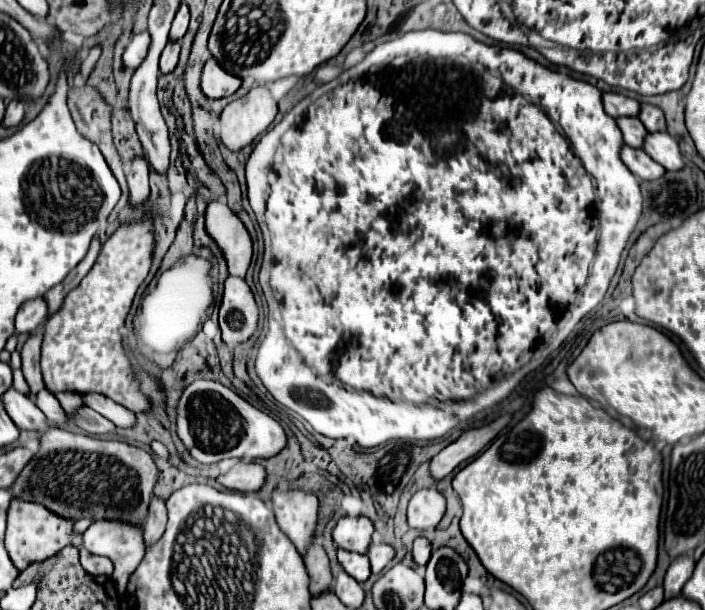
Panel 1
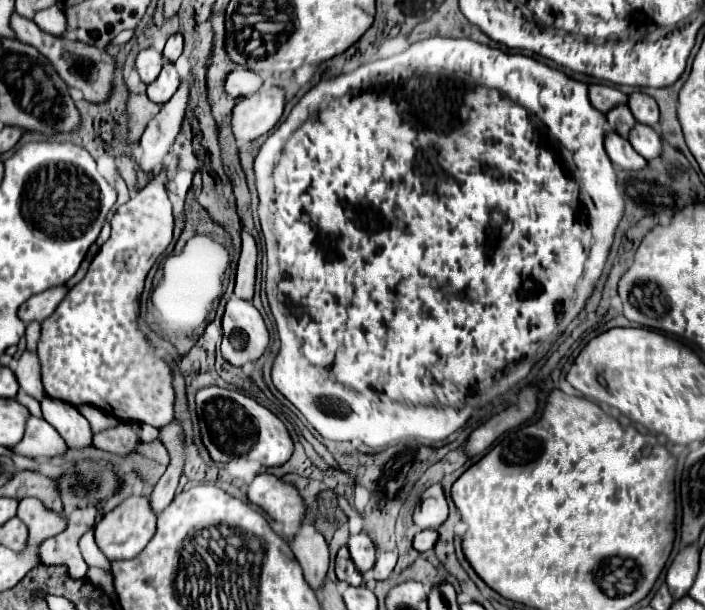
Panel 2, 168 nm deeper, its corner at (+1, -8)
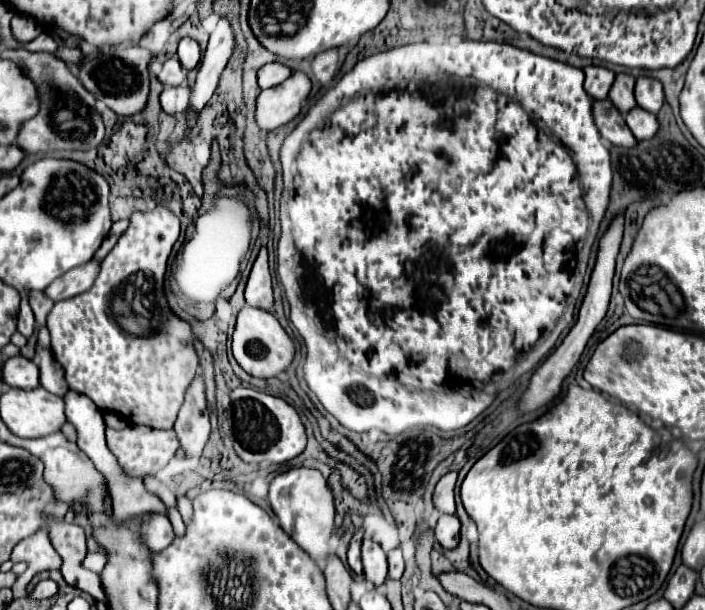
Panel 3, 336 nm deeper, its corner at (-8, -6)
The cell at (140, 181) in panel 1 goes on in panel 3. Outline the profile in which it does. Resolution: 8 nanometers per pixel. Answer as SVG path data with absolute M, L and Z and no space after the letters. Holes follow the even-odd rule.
M219 19L215 31L209 37L207 51L205 51L205 55L197 67L195 85L193 85L191 97L189 97L189 109L183 113L185 129L191 129L197 123L201 109L207 105L207 101L211 99L211 95L217 87L219 75L225 69L225 65L233 53L233 47L235 47L235 41L233 41L229 21Z

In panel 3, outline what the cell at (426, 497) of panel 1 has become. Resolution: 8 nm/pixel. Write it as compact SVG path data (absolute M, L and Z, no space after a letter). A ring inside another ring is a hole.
M451 471L447 475L443 475L435 487L433 493L433 505L439 513L447 513L447 515L455 515L455 499L453 499L453 489L455 489L455 481L457 481L457 473Z

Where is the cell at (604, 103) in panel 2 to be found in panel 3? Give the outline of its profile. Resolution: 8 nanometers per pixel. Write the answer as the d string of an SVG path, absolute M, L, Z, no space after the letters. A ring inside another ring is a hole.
M585 67L585 91L595 99L603 101L609 97L609 89L615 81L615 75L603 67Z

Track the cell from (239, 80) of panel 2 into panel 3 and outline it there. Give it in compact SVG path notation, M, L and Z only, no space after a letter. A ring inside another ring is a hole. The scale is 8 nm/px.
M267 63L257 71L257 83L261 89L269 89L269 87L283 83L289 75L291 75L289 67L281 65L281 63Z

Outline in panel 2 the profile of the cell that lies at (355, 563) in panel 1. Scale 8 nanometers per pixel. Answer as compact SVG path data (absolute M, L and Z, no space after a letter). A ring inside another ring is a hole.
M342 547L336 555L336 575L340 581L346 581L350 585L360 585L360 581L362 581L362 575L358 573L356 565L352 563L346 547Z

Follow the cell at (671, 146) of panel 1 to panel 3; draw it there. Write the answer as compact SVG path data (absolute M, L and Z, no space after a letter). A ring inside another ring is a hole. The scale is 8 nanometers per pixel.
M635 107L633 111L629 111L629 115L625 117L631 133L639 139L639 141L649 141L655 137L655 133L659 131L659 121L653 113Z

